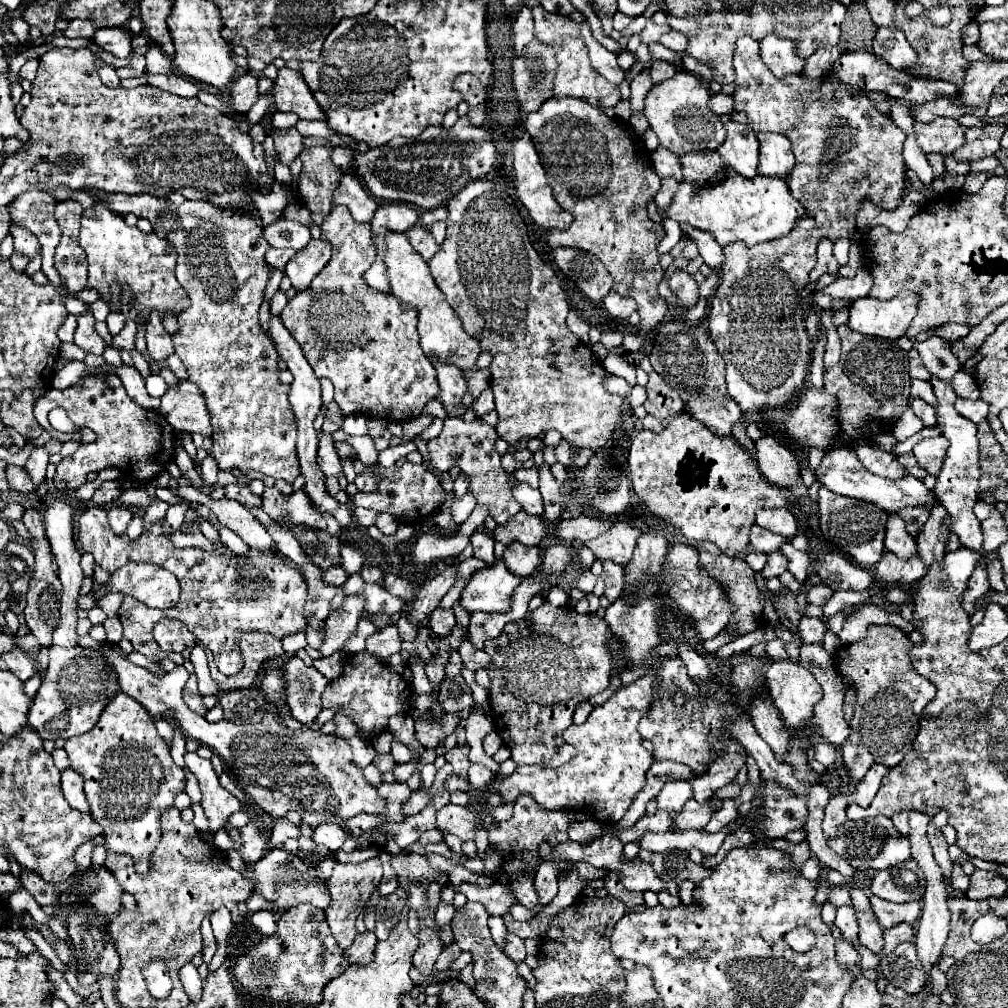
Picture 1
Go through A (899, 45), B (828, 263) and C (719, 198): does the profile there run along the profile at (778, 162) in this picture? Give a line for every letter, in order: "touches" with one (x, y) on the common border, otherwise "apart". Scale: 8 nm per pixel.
A: apart
B: apart
C: touches (770, 176)

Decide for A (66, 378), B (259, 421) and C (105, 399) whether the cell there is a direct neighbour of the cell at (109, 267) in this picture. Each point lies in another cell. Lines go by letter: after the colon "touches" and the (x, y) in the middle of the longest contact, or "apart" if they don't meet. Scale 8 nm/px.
A: apart
B: touches (175, 271)
C: apart

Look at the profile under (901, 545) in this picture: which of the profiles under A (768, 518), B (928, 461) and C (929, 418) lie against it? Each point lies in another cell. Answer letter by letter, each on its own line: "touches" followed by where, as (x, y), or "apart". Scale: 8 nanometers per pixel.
A: apart
B: apart
C: apart

